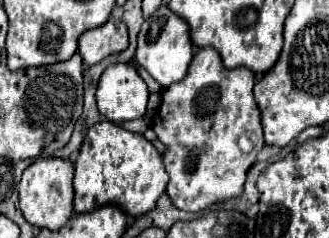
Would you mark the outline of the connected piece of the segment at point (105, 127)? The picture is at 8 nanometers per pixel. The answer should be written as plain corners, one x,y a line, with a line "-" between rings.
109,121
93,125
81,145
75,161
75,213
87,213
103,205
117,205
131,217
141,217
153,209
157,199
165,193
167,173
157,149
137,133
131,133

